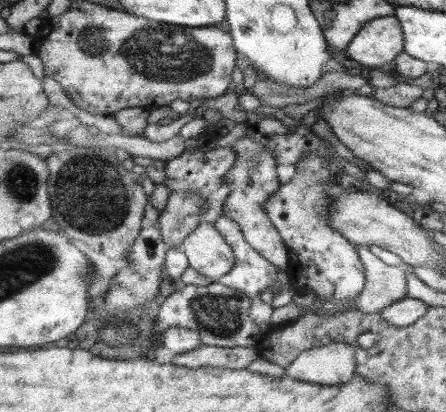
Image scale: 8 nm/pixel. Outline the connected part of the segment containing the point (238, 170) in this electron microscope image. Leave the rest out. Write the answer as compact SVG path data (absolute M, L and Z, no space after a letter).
M253 138L241 139L232 146L236 153L235 163L223 176L223 181L230 185L230 193L223 204L223 215L238 223L246 242L258 254L284 271L289 265L290 253L265 211L265 202L277 193L280 186L276 173L277 162L274 153L264 146L258 146Z

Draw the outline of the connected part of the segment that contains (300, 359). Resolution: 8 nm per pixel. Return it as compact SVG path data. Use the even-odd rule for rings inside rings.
M342 342L303 351L286 369L293 379L319 385L339 385L355 377L354 349Z

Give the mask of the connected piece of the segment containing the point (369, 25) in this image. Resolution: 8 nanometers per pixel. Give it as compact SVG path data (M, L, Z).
M382 16L365 22L345 49L361 67L385 69L403 51L403 42L398 19Z

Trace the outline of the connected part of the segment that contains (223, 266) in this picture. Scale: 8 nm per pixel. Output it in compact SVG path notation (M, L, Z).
M200 222L180 247L187 256L189 266L213 282L228 275L235 263L231 245L212 223Z

